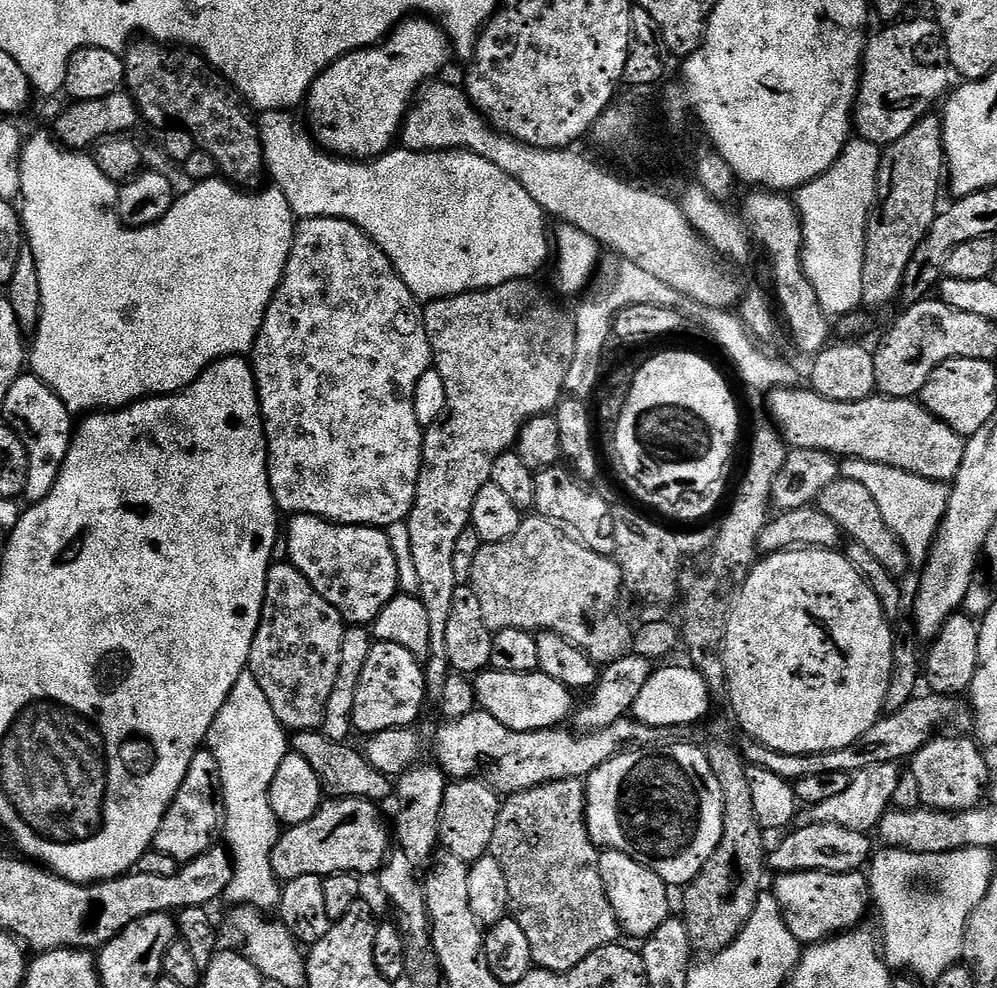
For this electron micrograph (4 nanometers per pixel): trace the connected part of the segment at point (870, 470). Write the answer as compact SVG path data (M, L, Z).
M845 459L842 476L846 480L862 482L862 486L874 494L874 502L878 502L878 510L882 510L886 526L899 538L900 545L908 555L909 565L923 565L935 542L940 521L946 514L949 489L939 480L927 480L885 464L865 460Z

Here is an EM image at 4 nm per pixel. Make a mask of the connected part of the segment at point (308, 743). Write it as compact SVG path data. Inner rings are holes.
M313 730L310 732L298 732L291 737L291 751L297 752L306 762L310 762L310 767L314 769L314 774L318 774L321 789L329 797L343 798L353 796L363 798L373 802L381 802L387 796L391 797L394 792L394 784L389 776L374 770L370 762L364 756L359 747L351 748L351 743L331 740L324 736L323 731Z

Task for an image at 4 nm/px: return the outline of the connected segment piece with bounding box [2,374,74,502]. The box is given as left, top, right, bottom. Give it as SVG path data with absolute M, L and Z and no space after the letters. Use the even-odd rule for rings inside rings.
M21 374L14 386L10 386L2 412L8 419L5 420L7 427L13 428L22 438L30 458L30 475L26 477L23 499L35 502L46 498L46 494L50 494L58 482L58 474L72 445L73 413L69 412L64 400L58 398L58 394L54 394L54 390L50 390L50 386L46 386L34 374Z

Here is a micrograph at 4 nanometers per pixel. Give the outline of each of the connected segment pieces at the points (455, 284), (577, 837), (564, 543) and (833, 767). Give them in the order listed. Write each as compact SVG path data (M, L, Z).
M288 110L260 112L258 123L260 125L260 141L262 142L267 179L271 181L275 188L282 190L282 194L286 194L286 202L290 202L293 217L309 220L310 218L325 216L326 218L342 218L346 222L354 222L354 226L361 228L383 250L386 258L390 258L390 262L402 278L402 282L406 282L406 286L421 301L438 300L442 296L457 296L463 292L479 292L482 288L502 286L511 280L526 280L535 277L534 274L543 266L544 259L547 256L549 259L550 228L548 232L547 222L549 223L549 221L546 219L546 214L538 206L538 202L534 202L534 198L530 198L530 194L526 194L526 190L522 190L519 182L514 178L510 178L510 174L498 170L498 166L494 166L494 162L486 162L486 158L463 150L411 152L403 146L397 147L395 150L389 150L382 156L377 156L371 162L357 162L351 158L325 152L312 139L309 129L305 125L303 128L292 115L293 113Z
M584 780L550 782L525 792L511 793L501 803L498 826L494 826L490 854L506 874L511 915L530 942L533 965L551 972L570 971L578 962L590 958L594 950L617 943L622 936L614 906L610 906L602 882L600 852L588 833L587 805L588 790Z
M539 514L529 516L532 516L529 520L528 517L521 519L517 532L510 534L510 538L506 538L506 542L481 543L478 555L474 558L470 586L474 590L474 594L478 594L478 603L482 606L482 618L486 618L486 626L492 632L498 630L526 630L533 634L537 632L553 632L566 638L575 648L586 653L598 666L613 664L618 658L629 655L632 647L633 629L628 628L623 614L620 613L620 592L625 591L625 586L622 570L616 564L615 559L612 556L603 556L595 552L590 545L585 544L571 528L567 528L562 522Z
M917 694L912 697L902 710L894 710L881 715L880 721L858 742L850 742L850 746L842 746L842 750L830 750L829 752L815 752L814 754L786 754L766 745L758 740L744 738L739 741L740 755L751 767L770 770L770 774L778 774L778 778L789 782L795 782L802 778L811 778L813 774L826 774L827 772L846 772L855 774L866 770L866 766L878 766L879 764L894 764L907 761L916 756L922 746L926 746L937 734L945 730L960 730L964 723L969 723L970 712L951 696L938 696L935 694Z

